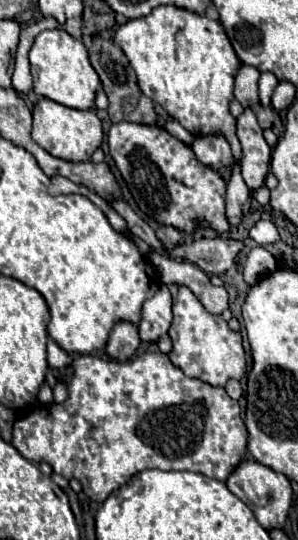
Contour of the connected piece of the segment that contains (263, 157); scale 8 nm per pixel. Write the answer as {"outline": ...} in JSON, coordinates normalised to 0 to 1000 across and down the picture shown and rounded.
{"outline":[[[822,202],[822,209],[795,220],[795,254],[815,269],[815,331],[836,350],[869,350],[909,309],[909,276],[889,265],[883,239],[842,202]]]}

